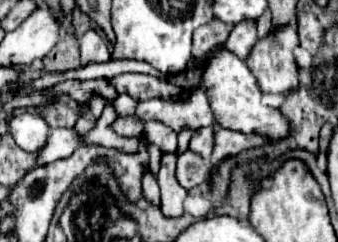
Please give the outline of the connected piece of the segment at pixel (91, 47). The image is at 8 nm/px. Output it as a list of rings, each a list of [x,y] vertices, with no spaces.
[[[89,28],[81,38],[81,56],[85,56],[85,64],[89,62],[109,62],[109,46],[99,28]]]

